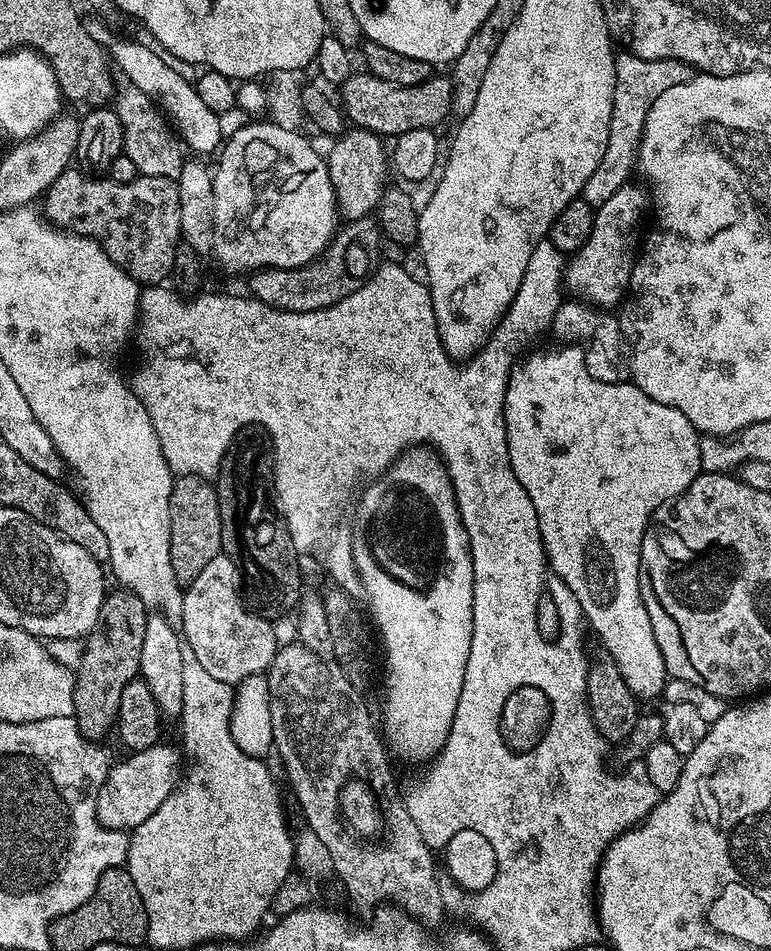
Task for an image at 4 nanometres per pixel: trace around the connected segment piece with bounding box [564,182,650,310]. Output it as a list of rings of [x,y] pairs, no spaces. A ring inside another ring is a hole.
[[[623,184],[607,202],[602,202],[602,206],[595,209],[589,238],[580,249],[571,253],[564,269],[567,291],[569,288],[573,297],[601,310],[615,309],[623,301],[632,267],[636,264],[638,245],[642,240],[640,223],[644,220],[644,211],[650,208],[647,187],[637,184]]]

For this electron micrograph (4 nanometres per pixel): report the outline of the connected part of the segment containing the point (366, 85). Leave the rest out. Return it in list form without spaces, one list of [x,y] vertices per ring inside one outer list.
[[[360,70],[339,85],[338,92],[344,116],[355,127],[370,130],[381,138],[395,138],[406,134],[406,130],[435,129],[436,124],[449,119],[452,110],[452,78],[448,74],[433,74],[426,82],[418,82],[418,86],[398,86]]]

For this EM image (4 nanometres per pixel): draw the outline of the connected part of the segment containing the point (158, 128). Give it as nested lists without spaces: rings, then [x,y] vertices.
[[[123,78],[117,79],[114,84],[114,107],[118,122],[122,124],[122,138],[124,139],[122,155],[130,158],[130,162],[134,162],[137,173],[150,178],[176,181],[186,156],[185,153],[180,153],[181,141],[170,127],[164,112],[153,103],[152,98],[147,97],[138,90],[137,86]]]

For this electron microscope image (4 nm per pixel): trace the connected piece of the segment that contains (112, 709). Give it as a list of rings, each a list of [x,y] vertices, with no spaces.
[[[117,587],[116,592],[109,591],[102,602],[102,610],[98,610],[98,622],[90,635],[83,641],[84,653],[80,656],[80,668],[75,669],[76,685],[74,686],[74,719],[81,734],[93,742],[103,741],[103,736],[113,731],[118,702],[122,702],[122,690],[140,674],[142,662],[142,638],[146,638],[146,622],[150,609],[144,605],[138,594],[126,588]]]

